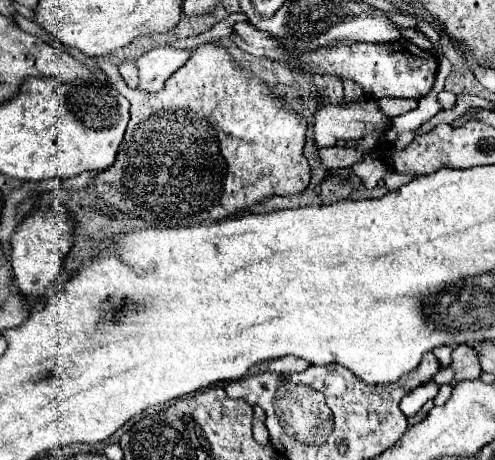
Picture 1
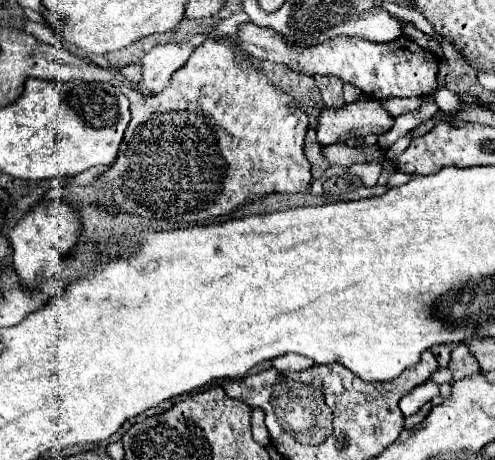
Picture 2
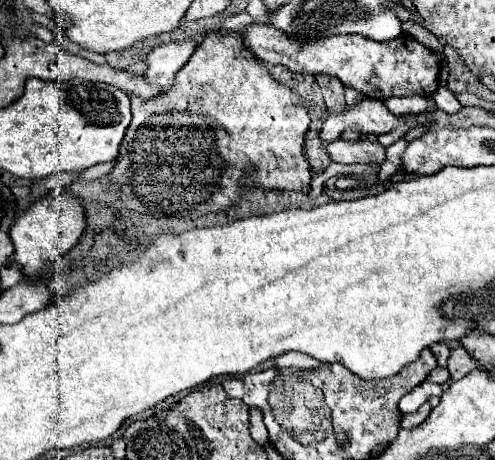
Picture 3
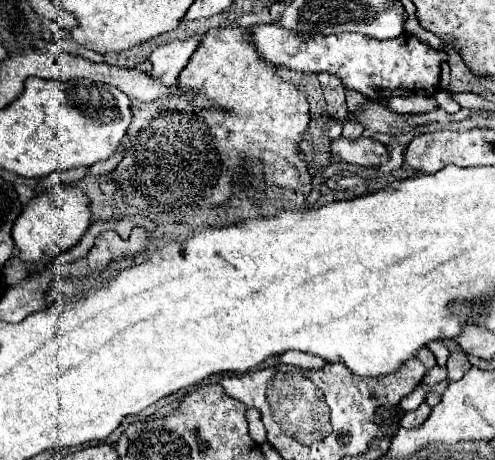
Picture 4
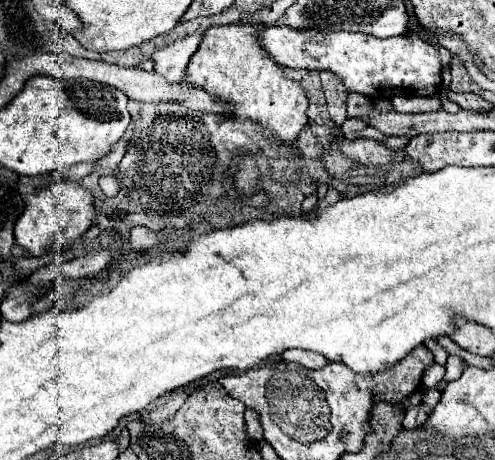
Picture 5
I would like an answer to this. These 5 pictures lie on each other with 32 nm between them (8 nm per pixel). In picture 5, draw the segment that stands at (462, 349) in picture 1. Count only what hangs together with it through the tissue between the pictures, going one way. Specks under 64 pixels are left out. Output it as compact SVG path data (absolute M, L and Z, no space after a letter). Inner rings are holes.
M450 356L448 362L446 362L446 376L444 380L450 382L450 380L458 380L460 374L464 370L464 360L460 356Z

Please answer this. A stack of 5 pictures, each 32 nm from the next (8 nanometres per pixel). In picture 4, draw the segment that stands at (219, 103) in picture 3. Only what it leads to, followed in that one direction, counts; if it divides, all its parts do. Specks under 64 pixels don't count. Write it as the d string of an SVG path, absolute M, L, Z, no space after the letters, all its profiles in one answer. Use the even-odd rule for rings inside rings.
M232 26L232 28L210 28L206 32L206 36L202 38L198 50L192 54L188 66L184 68L184 74L180 74L180 82L178 82L180 88L188 88L188 92L204 92L212 100L212 106L218 106L218 108L204 108L204 110L196 110L196 114L186 114L186 100L184 98L166 98L166 100L156 100L156 102L150 102L150 104L136 102L132 124L128 128L128 134L122 140L122 144L124 144L124 158L116 166L116 170L112 172L112 178L118 182L118 188L124 192L126 204L138 208L144 214L152 214L152 216L158 216L158 214L182 214L182 210L192 212L192 210L196 210L200 206L218 206L218 204L222 204L222 202L228 200L230 188L232 188L230 182L234 182L234 178L238 176L240 166L244 166L244 162L248 162L250 158L264 160L266 182L278 184L282 188L294 188L294 190L299 190L305 195L308 195L312 190L312 177L306 172L306 162L302 160L300 148L298 148L300 140L302 140L302 132L308 128L308 122L310 122L308 102L306 102L304 94L294 84L290 84L290 82L286 82L286 80L280 78L280 74L278 74L278 70L276 70L274 64L270 64L268 60L264 60L260 56L260 52L256 50L256 46L252 46L250 30L252 28L238 28L238 26Z

